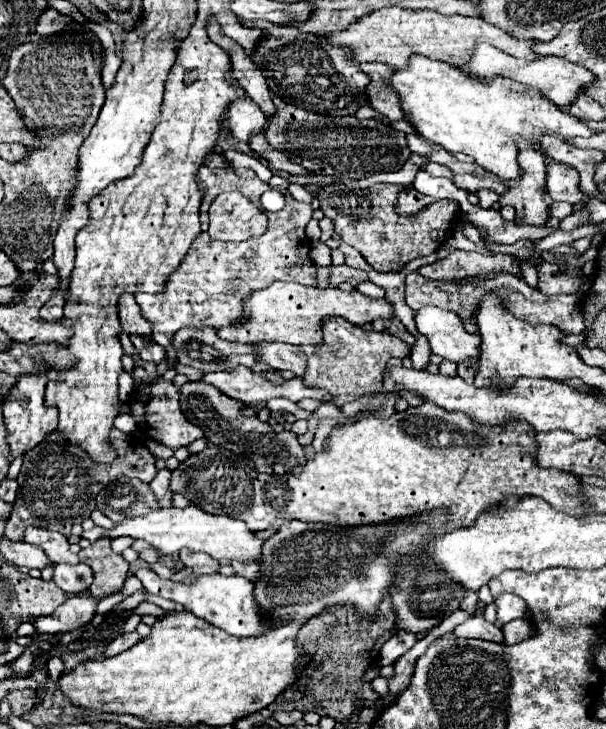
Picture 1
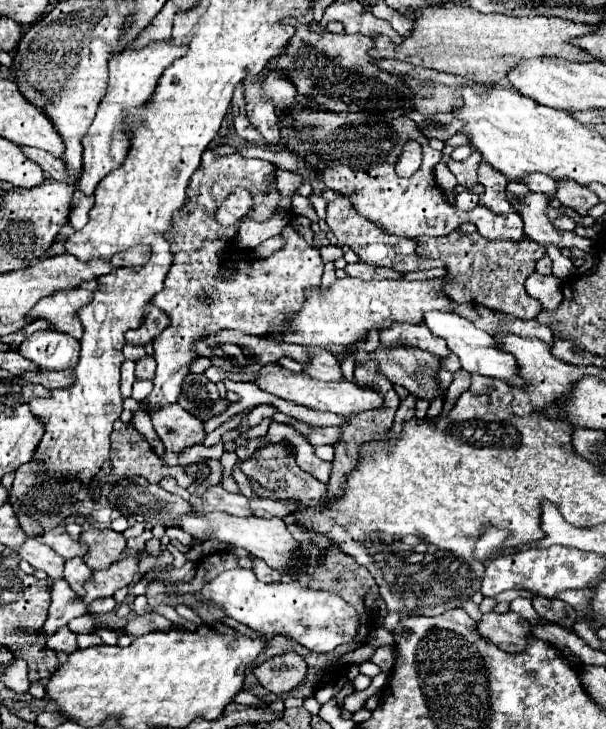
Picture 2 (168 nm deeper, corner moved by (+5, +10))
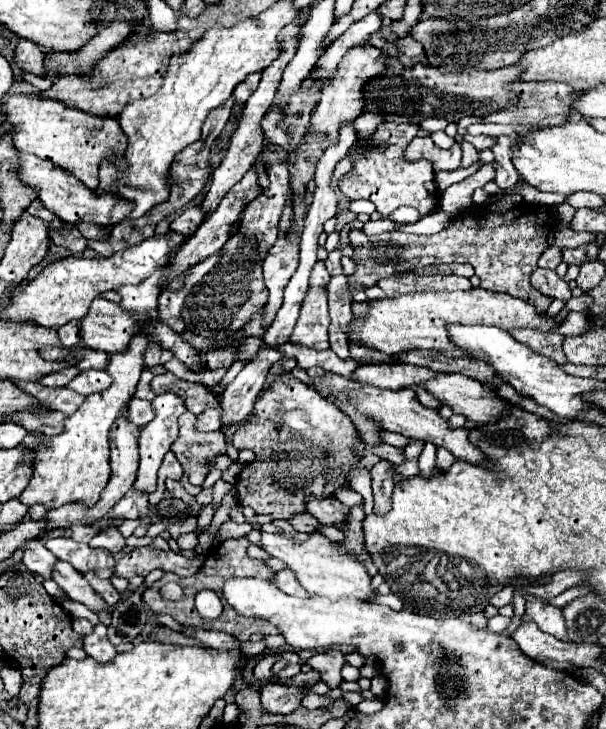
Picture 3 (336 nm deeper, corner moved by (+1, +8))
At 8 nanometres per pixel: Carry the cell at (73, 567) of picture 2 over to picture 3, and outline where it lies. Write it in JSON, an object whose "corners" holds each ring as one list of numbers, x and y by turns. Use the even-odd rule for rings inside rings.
{"corners":[[90,572,90,574,84,574,84,578,90,582,90,586,110,604,110,606,116,606,118,602,120,602,120,592,110,584,110,580,102,580,102,578,98,578,94,572]]}

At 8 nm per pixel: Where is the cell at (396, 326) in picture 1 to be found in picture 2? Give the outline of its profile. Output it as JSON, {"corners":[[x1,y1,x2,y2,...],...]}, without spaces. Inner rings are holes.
{"corners":[[390,322,386,328,380,330,380,342,388,346,416,346,422,348,434,356,448,356,450,350,446,342,432,336,430,330,426,330,424,324,402,324,402,322]]}

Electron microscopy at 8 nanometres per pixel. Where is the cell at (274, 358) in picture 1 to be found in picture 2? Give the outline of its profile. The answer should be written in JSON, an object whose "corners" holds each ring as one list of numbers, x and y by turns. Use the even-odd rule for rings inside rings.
{"corners":[[308,346,308,362,302,364,302,372,318,380,342,380,338,360,324,348]]}

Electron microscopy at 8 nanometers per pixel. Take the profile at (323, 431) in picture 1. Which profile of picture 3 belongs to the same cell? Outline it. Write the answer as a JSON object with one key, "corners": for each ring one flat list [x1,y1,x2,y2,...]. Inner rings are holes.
{"corners":[[359,464,348,473,350,487,364,498,365,515,372,513,374,505,371,481,370,472]]}

